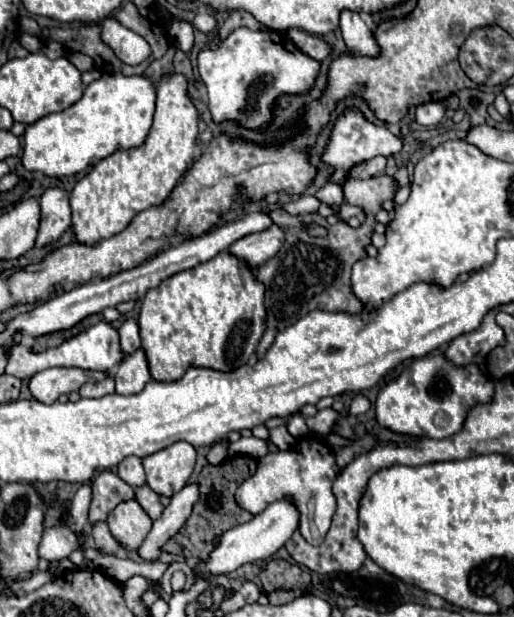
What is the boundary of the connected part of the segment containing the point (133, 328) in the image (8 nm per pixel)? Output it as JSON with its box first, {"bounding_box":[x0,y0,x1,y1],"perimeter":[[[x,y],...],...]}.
{"bounding_box":[119,319,141,353],"perimeter":[[[125,319],[119,327],[119,335],[121,335],[121,349],[123,353],[135,351],[137,347],[141,347],[141,339],[139,339],[139,325],[135,319]]]}

